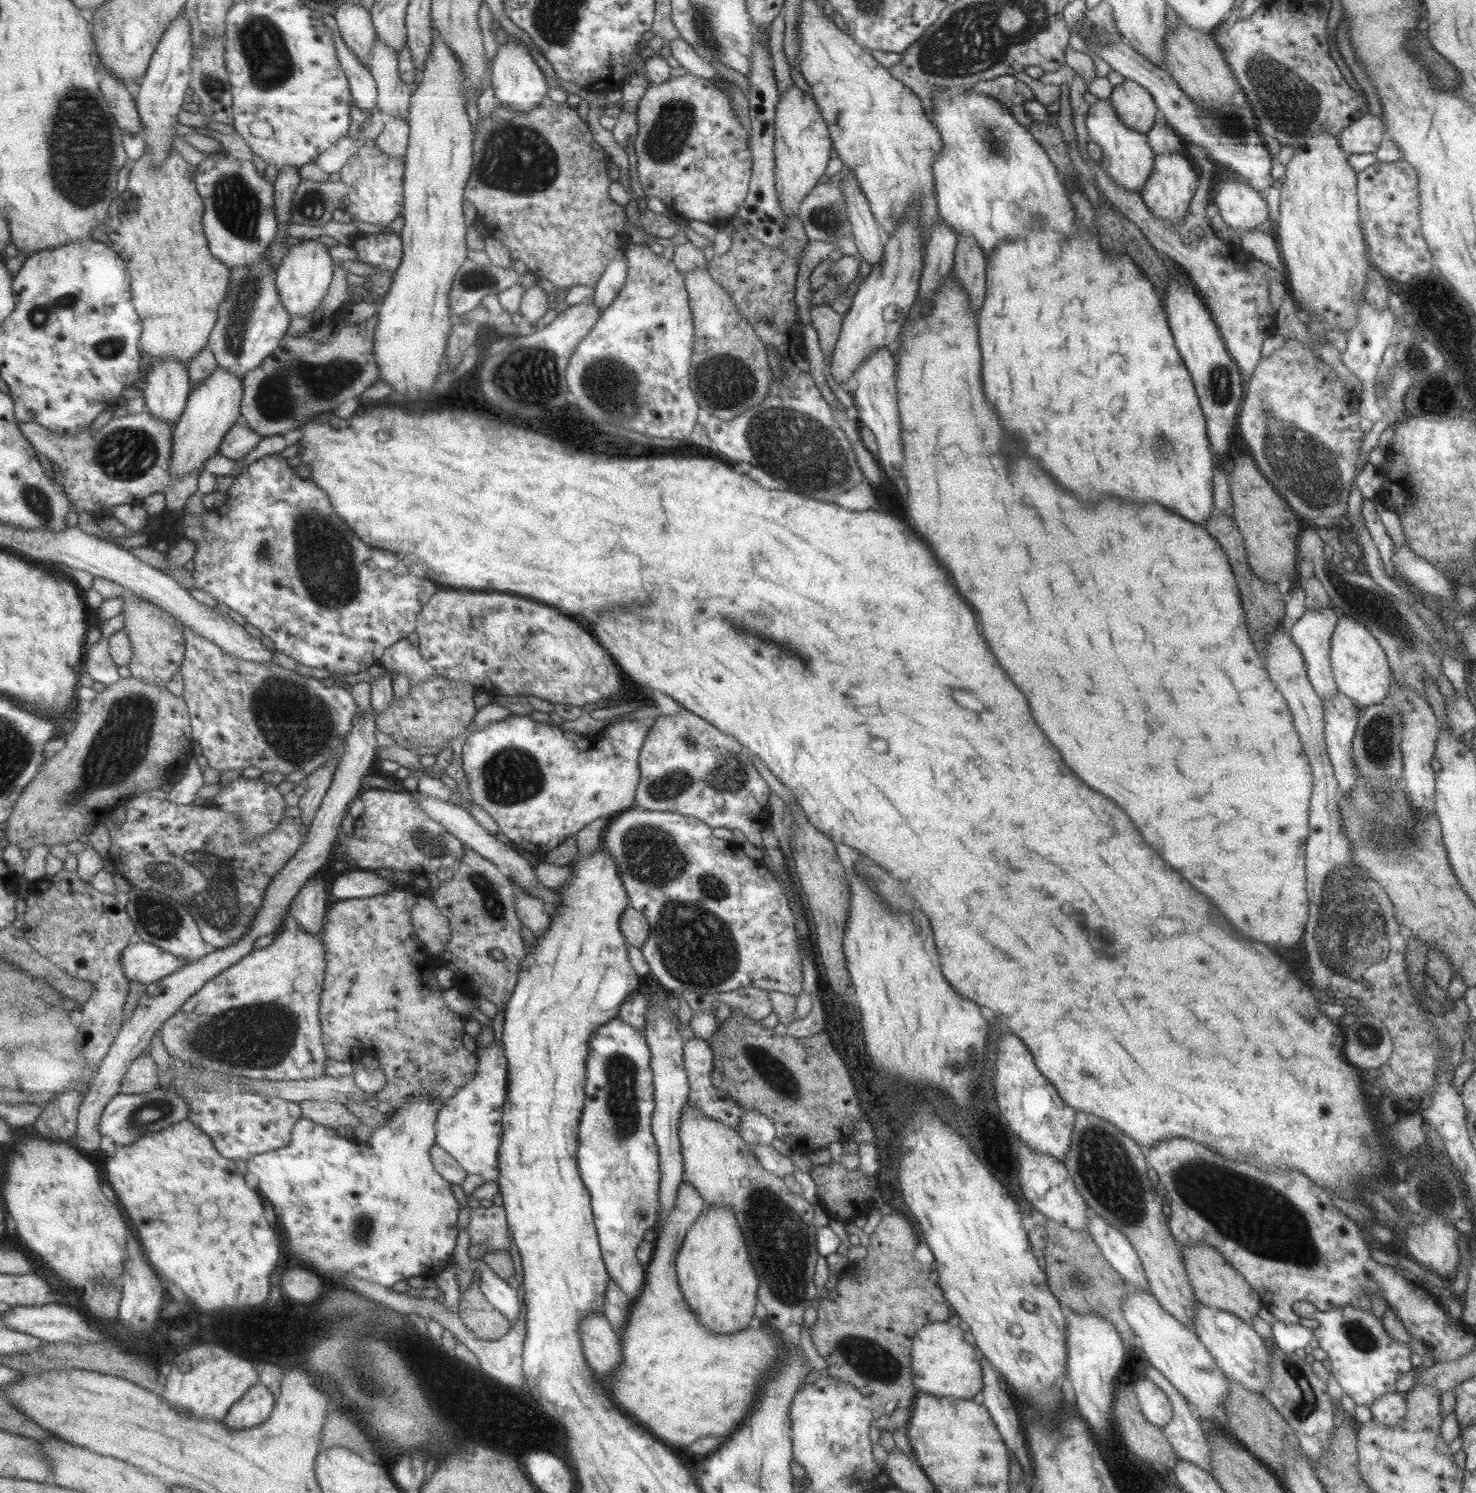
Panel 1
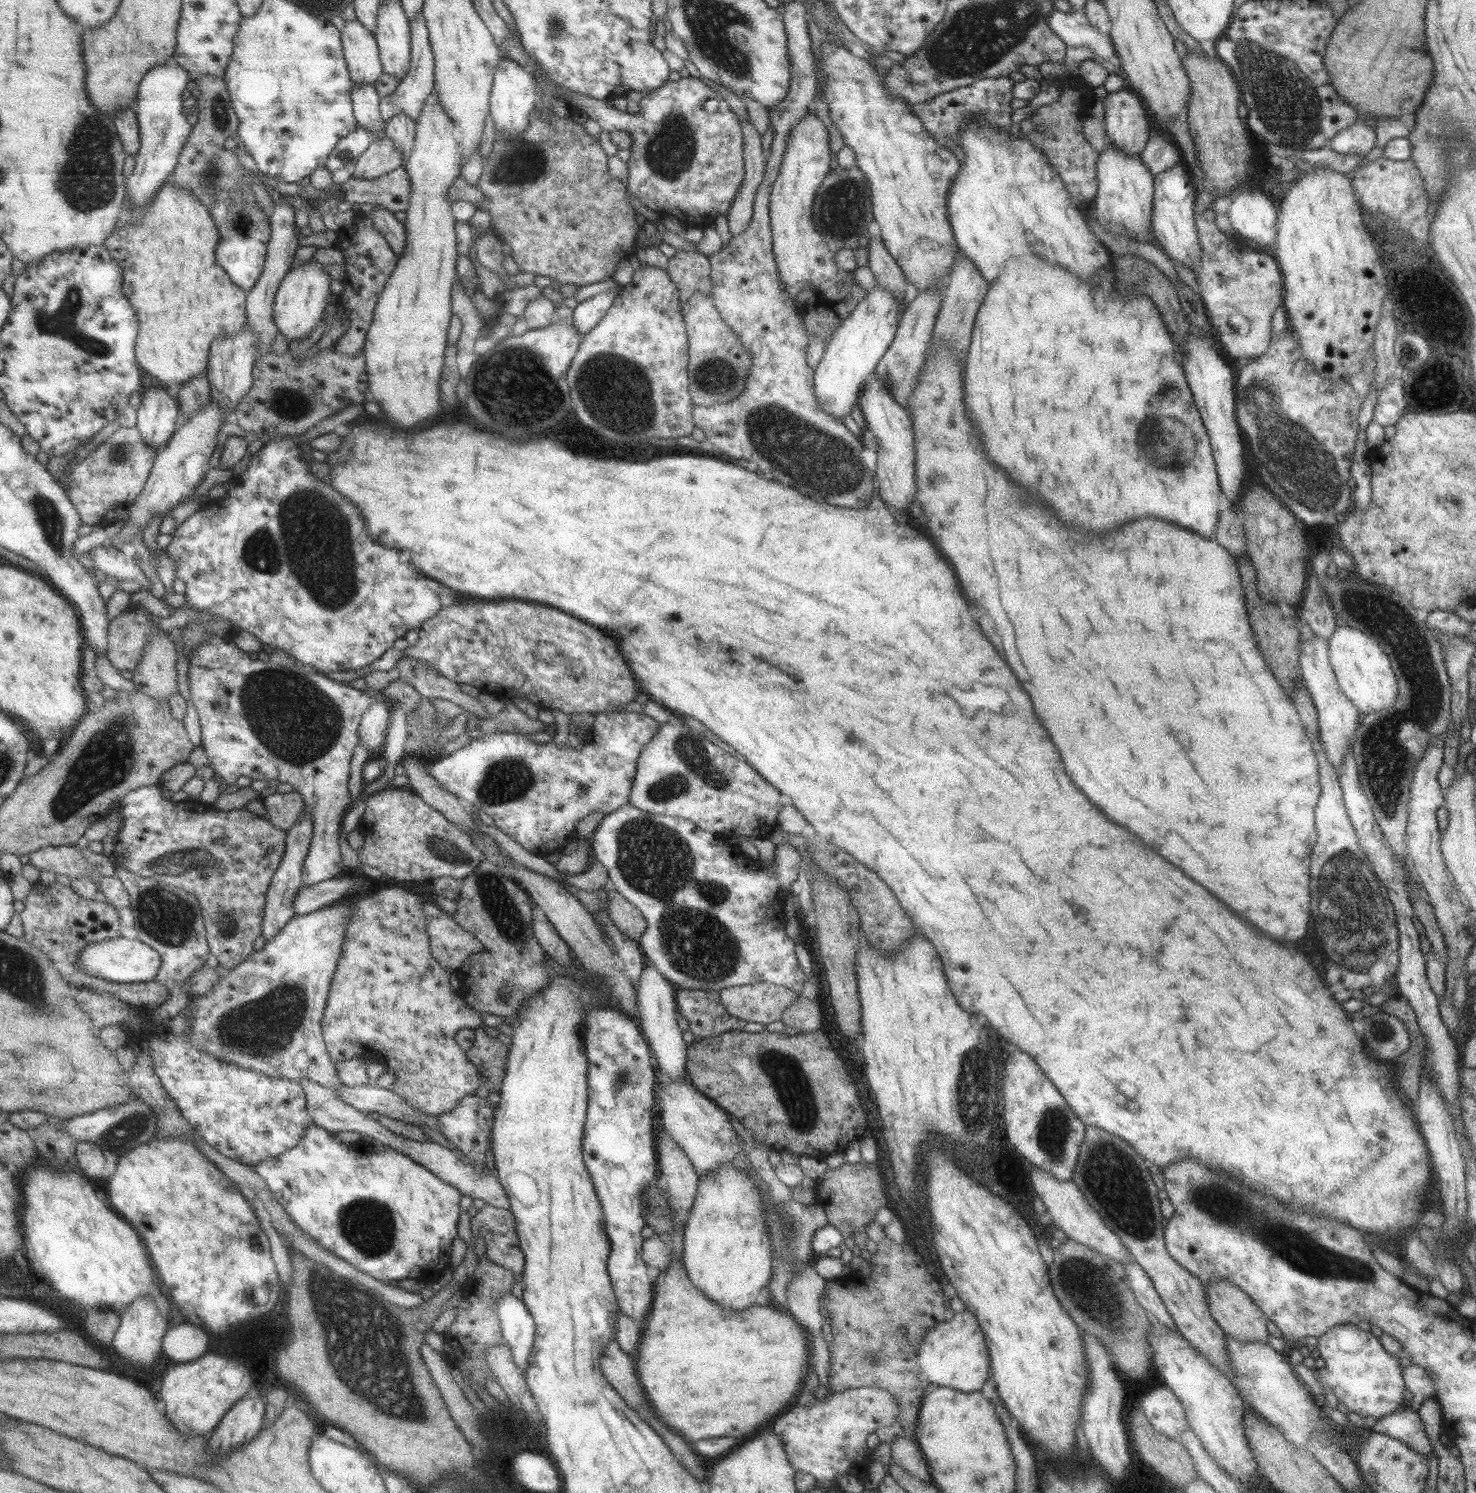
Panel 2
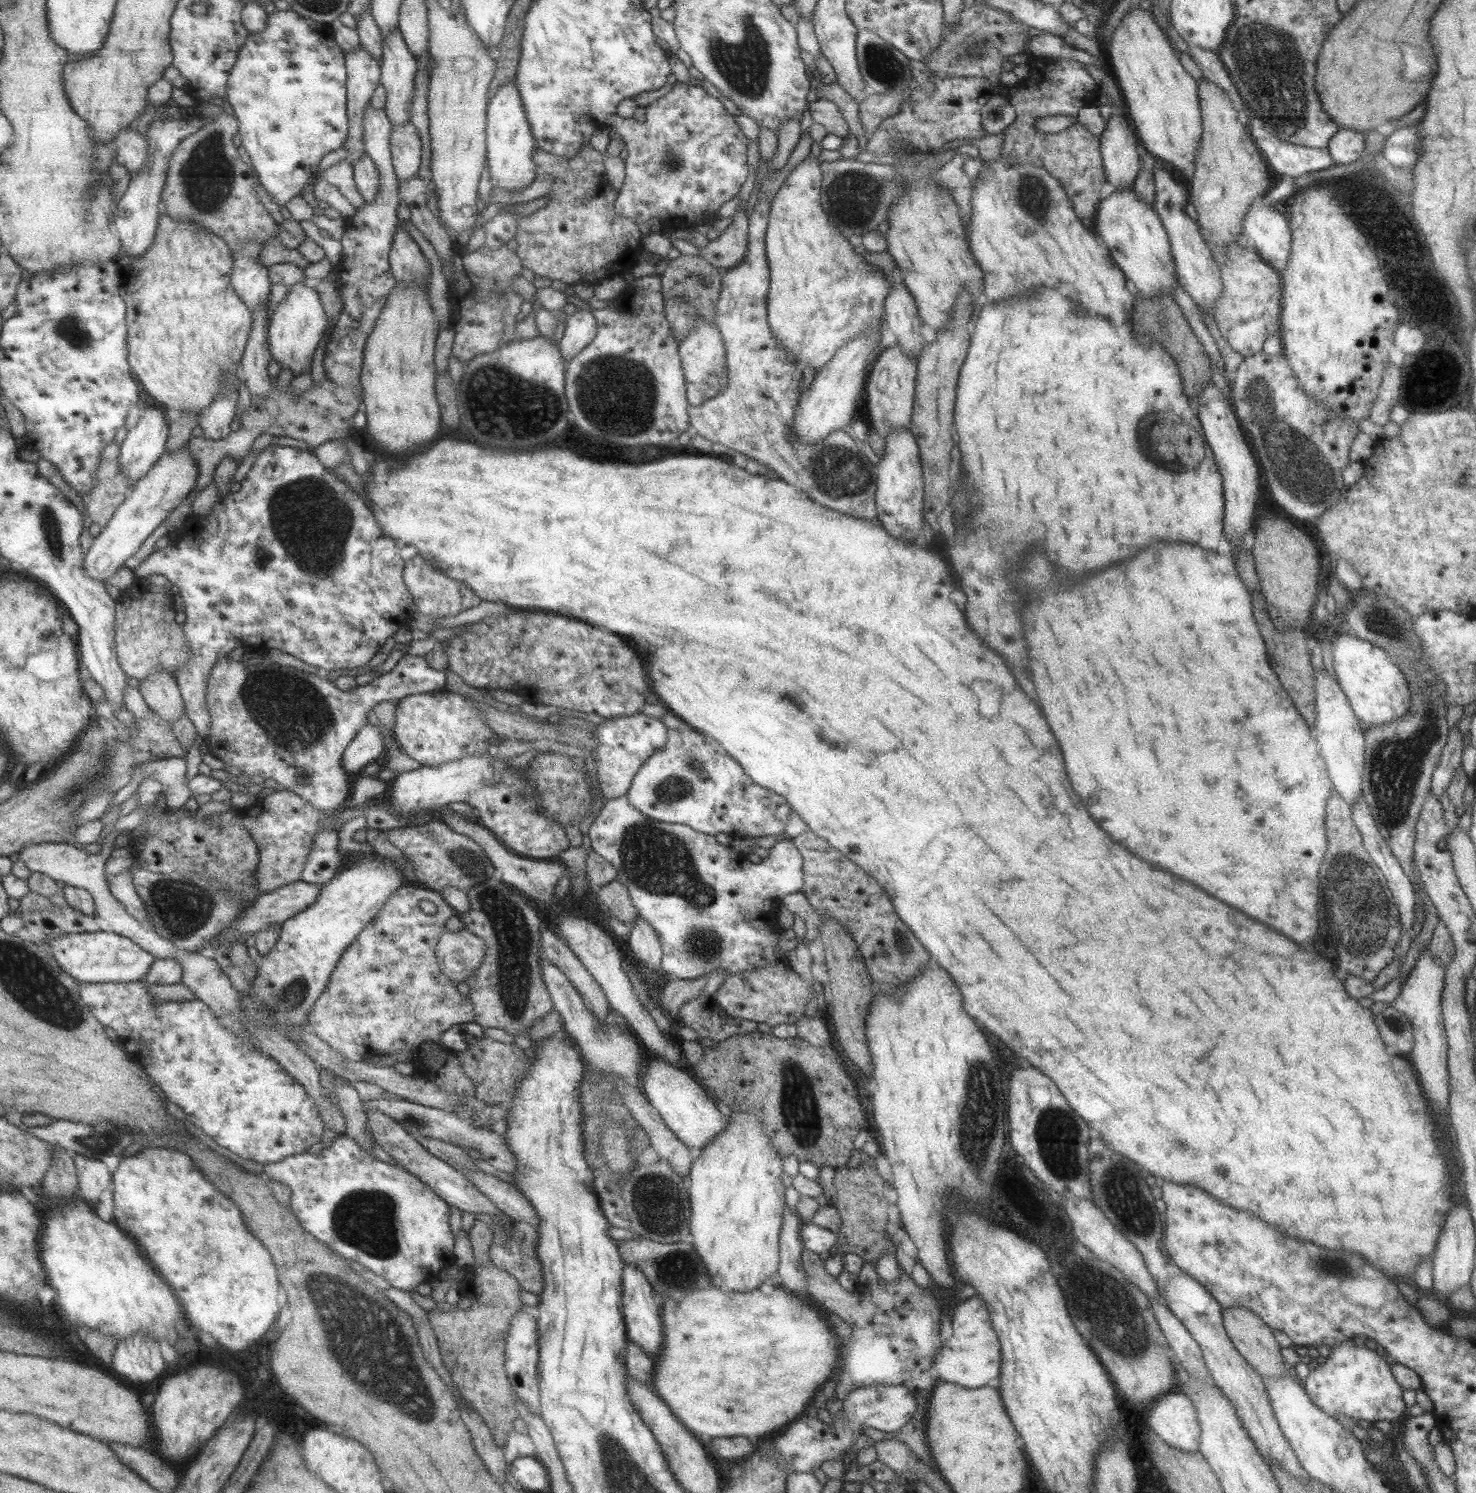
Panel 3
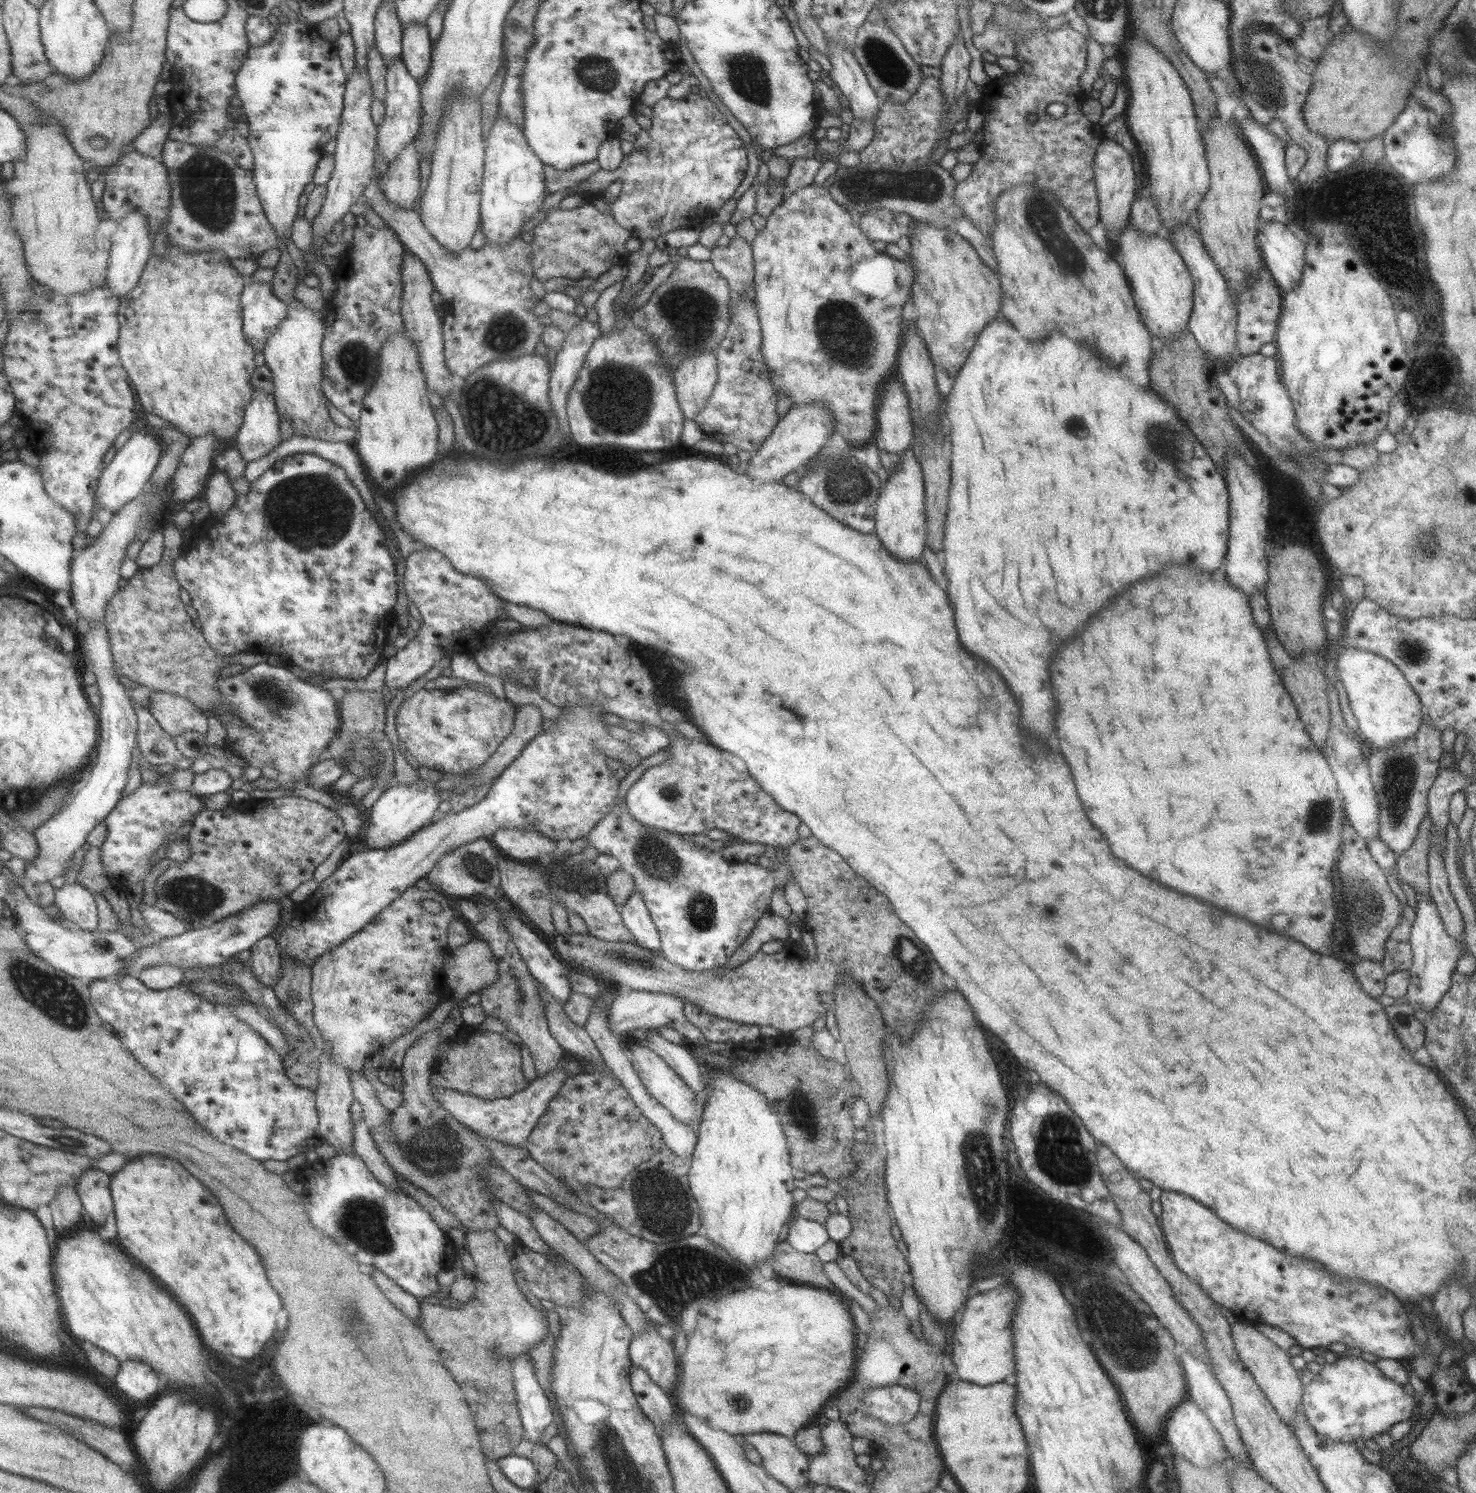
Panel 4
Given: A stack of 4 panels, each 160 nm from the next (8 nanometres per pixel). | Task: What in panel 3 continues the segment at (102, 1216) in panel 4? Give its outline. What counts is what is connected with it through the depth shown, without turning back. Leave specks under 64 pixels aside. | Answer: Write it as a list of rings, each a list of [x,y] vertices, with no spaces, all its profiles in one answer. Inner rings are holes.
[[[75,1154],[78,1167],[80,1195],[83,1201],[97,1206],[101,1202],[101,1196],[107,1188],[112,1188],[114,1176],[107,1164],[95,1158],[87,1158],[82,1154]]]

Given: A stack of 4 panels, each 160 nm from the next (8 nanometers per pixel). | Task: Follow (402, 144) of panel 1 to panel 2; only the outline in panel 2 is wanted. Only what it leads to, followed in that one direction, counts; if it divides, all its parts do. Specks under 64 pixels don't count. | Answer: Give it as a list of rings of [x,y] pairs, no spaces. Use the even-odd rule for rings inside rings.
[[[384,136],[380,140],[373,139],[370,142],[370,145],[357,157],[351,171],[353,177],[369,180],[387,174],[402,164],[402,154]]]

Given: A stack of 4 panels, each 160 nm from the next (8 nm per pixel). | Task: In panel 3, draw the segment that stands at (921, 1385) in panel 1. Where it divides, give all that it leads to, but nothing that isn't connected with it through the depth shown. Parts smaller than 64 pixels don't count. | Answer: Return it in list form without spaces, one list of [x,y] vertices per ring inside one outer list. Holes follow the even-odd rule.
[[[977,1295],[966,1298],[954,1308],[951,1324],[952,1335],[942,1343],[939,1354],[932,1362],[937,1382],[951,1382],[972,1389],[986,1386],[991,1378],[999,1377],[1000,1344],[985,1303]]]

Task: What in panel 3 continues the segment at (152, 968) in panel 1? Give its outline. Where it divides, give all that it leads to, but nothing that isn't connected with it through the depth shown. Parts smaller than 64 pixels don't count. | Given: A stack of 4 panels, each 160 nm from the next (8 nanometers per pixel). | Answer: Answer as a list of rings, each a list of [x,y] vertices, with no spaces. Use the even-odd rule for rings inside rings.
[[[87,932],[85,934],[65,934],[49,942],[52,955],[59,965],[75,979],[85,983],[119,983],[144,981],[151,972],[157,958],[145,951],[131,938],[111,932]]]

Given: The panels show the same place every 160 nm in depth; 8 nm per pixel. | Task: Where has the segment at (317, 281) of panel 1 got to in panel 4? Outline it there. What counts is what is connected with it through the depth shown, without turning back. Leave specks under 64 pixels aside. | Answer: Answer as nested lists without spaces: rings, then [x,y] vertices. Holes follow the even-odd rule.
[[[301,303],[288,305],[288,314],[276,332],[268,338],[262,350],[264,365],[272,374],[274,407],[276,413],[294,428],[294,435],[315,438],[325,442],[348,443],[358,435],[354,426],[344,429],[329,418],[327,399],[322,391],[322,356],[320,346],[323,336],[321,315],[304,308]]]

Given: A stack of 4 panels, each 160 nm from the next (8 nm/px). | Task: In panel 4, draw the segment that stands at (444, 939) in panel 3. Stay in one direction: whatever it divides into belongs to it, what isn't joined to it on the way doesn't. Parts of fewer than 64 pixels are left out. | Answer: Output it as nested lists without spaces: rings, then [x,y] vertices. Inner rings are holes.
[[[471,940],[449,950],[443,962],[446,983],[457,1001],[497,981],[497,961],[485,942]]]

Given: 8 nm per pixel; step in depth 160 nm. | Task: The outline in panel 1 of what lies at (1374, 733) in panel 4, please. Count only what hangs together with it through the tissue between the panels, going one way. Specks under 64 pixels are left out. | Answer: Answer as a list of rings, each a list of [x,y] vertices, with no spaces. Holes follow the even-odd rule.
[[[1339,615],[1330,638],[1330,667],[1336,690],[1359,709],[1367,706],[1376,708],[1385,702],[1393,679],[1392,672],[1384,650],[1360,622]]]

